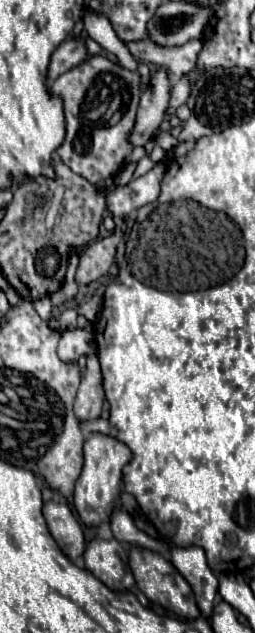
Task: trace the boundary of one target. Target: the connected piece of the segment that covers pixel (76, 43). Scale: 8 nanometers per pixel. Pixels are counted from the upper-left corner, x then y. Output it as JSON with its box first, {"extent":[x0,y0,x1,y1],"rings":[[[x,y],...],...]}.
{"extent":[49,38,87,82],"rings":[[[67,38],[51,56],[49,66],[49,82],[61,76],[63,72],[71,70],[73,66],[79,66],[87,58],[87,46],[83,38]]]}

